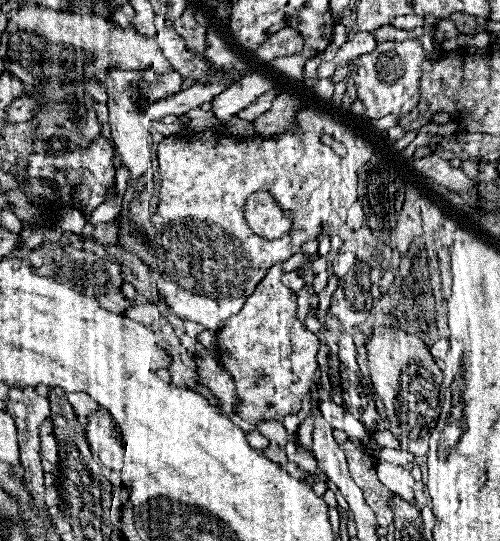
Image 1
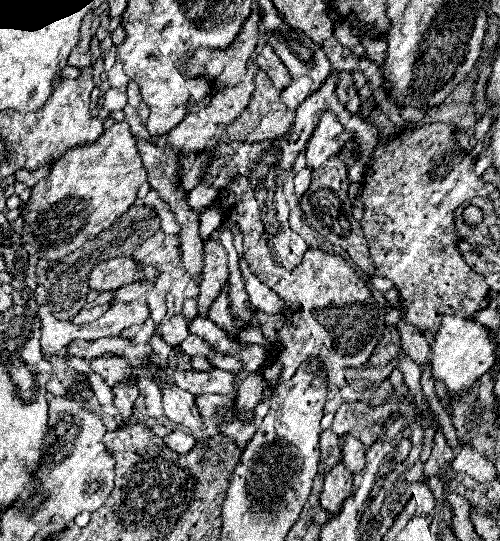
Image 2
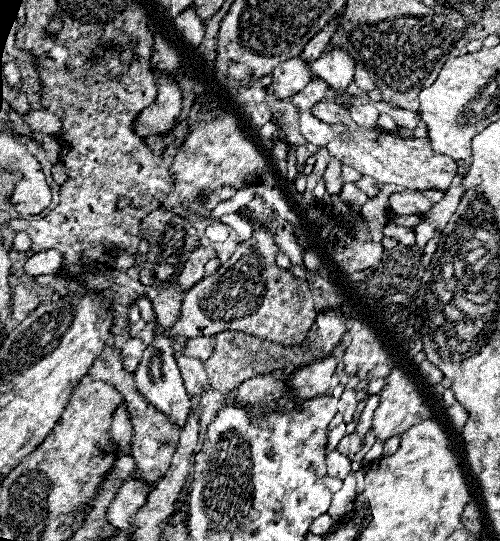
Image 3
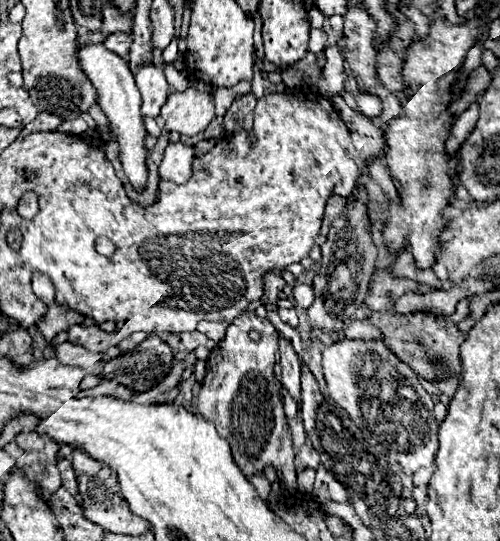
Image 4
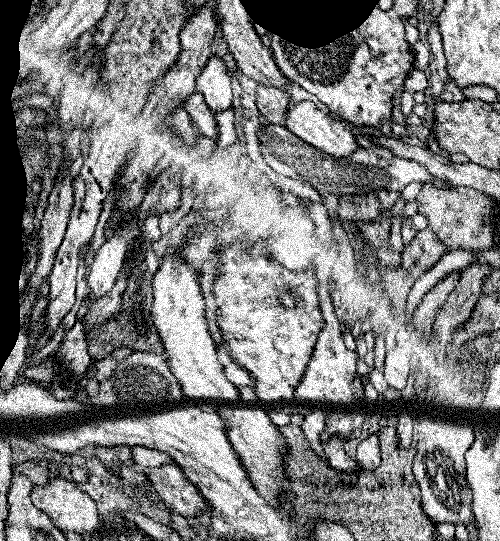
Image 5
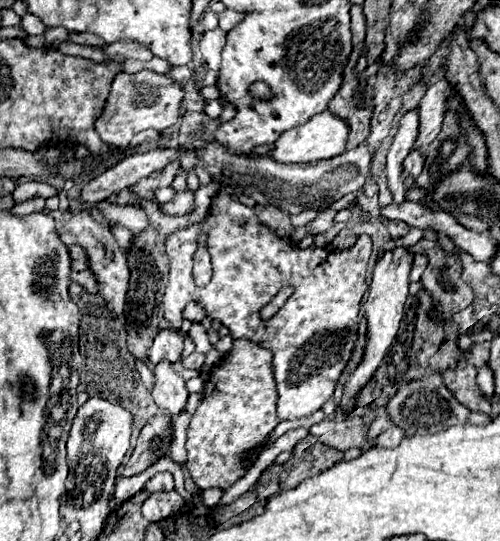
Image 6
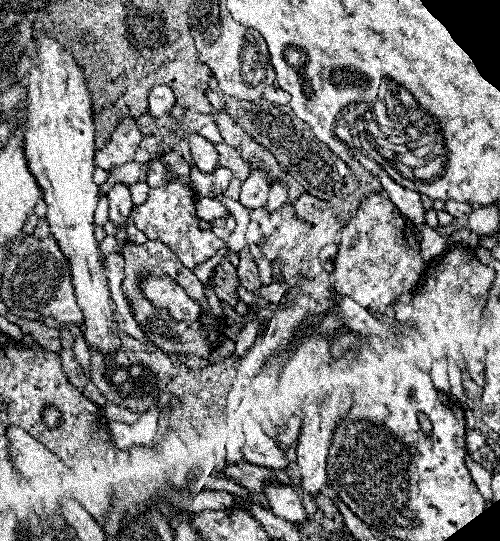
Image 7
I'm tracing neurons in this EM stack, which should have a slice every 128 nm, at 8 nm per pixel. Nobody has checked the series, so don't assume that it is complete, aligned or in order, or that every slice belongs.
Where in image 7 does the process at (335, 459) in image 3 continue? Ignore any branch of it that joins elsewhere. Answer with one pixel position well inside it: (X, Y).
(439, 379)

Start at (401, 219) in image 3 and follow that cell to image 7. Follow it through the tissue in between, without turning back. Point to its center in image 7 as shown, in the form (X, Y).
(278, 192)

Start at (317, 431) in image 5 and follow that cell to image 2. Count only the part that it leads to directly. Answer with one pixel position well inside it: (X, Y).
(161, 348)

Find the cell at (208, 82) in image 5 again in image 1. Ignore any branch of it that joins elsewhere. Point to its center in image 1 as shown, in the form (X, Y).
(143, 16)

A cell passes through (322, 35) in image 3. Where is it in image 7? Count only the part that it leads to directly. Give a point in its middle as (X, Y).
(123, 141)

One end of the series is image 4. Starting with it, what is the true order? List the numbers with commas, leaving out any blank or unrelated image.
4, 1, 6, 5, 7, 2, 3

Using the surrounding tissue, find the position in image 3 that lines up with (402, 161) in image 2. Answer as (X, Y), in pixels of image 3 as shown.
(87, 270)

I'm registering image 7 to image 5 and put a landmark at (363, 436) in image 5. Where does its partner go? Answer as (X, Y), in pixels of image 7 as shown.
(160, 119)

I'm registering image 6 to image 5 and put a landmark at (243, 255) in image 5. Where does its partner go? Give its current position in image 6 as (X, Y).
(342, 282)

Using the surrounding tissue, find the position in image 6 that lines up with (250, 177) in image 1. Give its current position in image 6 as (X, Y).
(296, 267)

